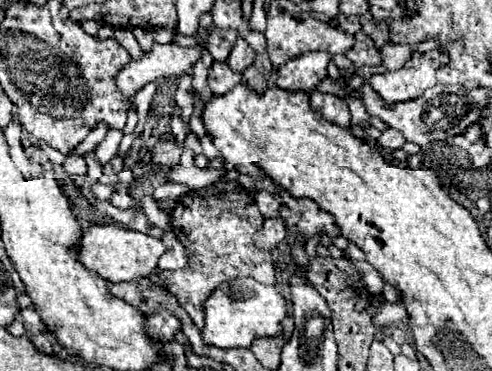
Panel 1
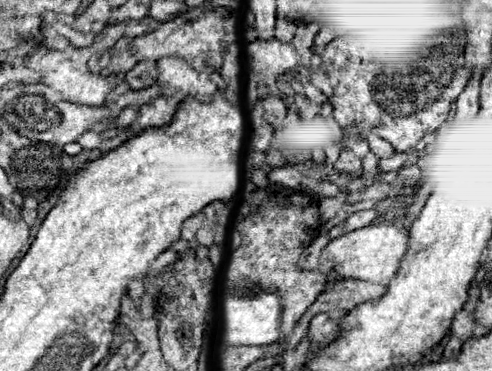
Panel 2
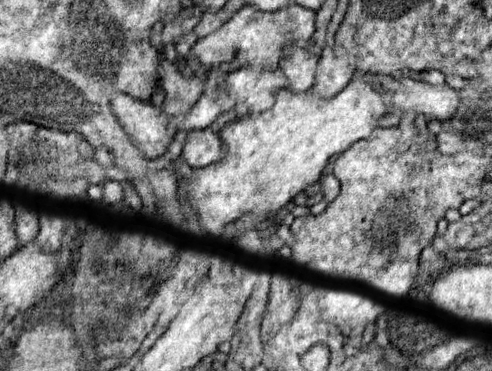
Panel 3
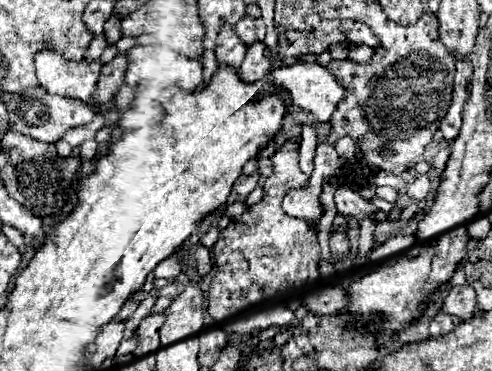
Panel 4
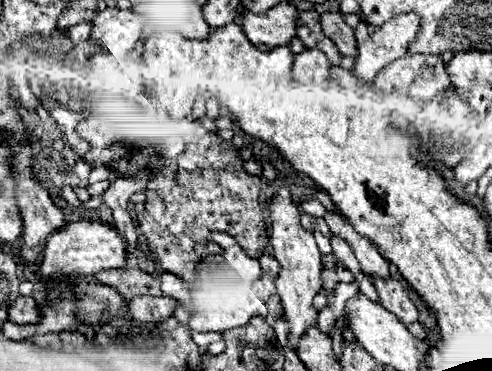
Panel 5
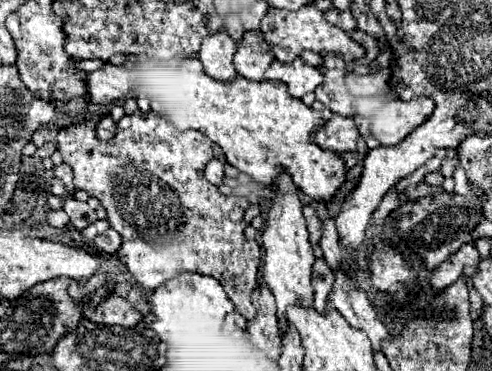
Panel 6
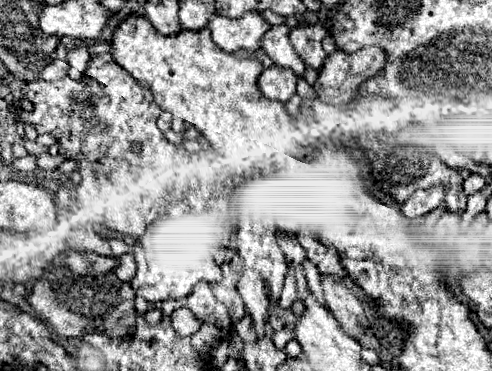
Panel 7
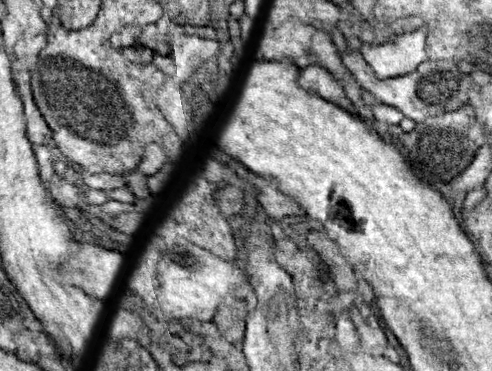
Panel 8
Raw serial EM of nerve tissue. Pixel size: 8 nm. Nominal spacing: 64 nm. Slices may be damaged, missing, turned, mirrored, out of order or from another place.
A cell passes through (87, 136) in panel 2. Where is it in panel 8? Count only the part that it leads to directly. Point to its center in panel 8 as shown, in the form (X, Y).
(382, 112)

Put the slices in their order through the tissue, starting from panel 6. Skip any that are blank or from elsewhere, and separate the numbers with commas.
6, 3, 7, 5, 4, 8, 1, 2

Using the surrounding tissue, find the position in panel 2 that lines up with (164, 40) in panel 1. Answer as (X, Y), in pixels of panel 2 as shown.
(288, 34)

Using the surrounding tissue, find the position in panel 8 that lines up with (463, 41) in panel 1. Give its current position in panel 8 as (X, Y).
(456, 15)

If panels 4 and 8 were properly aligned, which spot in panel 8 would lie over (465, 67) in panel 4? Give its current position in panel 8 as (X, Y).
(18, 68)

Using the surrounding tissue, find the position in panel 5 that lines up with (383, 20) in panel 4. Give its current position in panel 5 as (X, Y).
(60, 0)

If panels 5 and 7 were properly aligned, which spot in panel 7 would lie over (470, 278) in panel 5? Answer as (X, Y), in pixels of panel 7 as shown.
(432, 316)

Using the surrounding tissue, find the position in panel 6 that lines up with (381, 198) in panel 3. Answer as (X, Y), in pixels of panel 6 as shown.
(164, 184)

